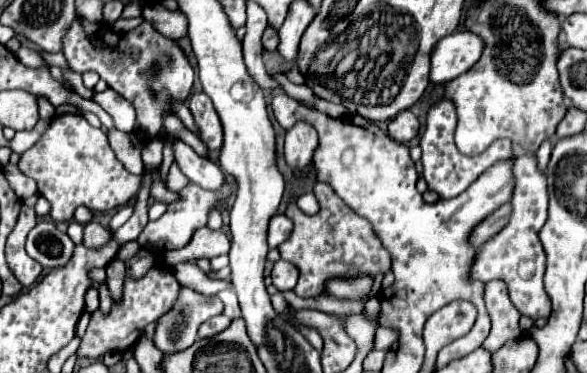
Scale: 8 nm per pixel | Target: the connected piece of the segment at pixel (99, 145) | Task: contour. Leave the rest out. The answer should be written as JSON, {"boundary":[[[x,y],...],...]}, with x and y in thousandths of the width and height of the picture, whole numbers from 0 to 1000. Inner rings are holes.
{"boundary":[[[94,308],[87,319],[80,351],[70,362],[70,373],[36,416],[29,448],[36,453],[36,464],[43,464],[63,485],[66,523],[73,523],[87,544],[83,582],[94,598],[101,598],[101,592],[118,598],[135,550],[145,550],[155,566],[203,560],[203,555],[216,550],[233,523],[233,496],[240,496],[240,475],[223,469],[210,448],[210,437],[196,421],[196,410],[189,405],[189,394],[182,383],[179,351],[155,340],[141,308]]]}

